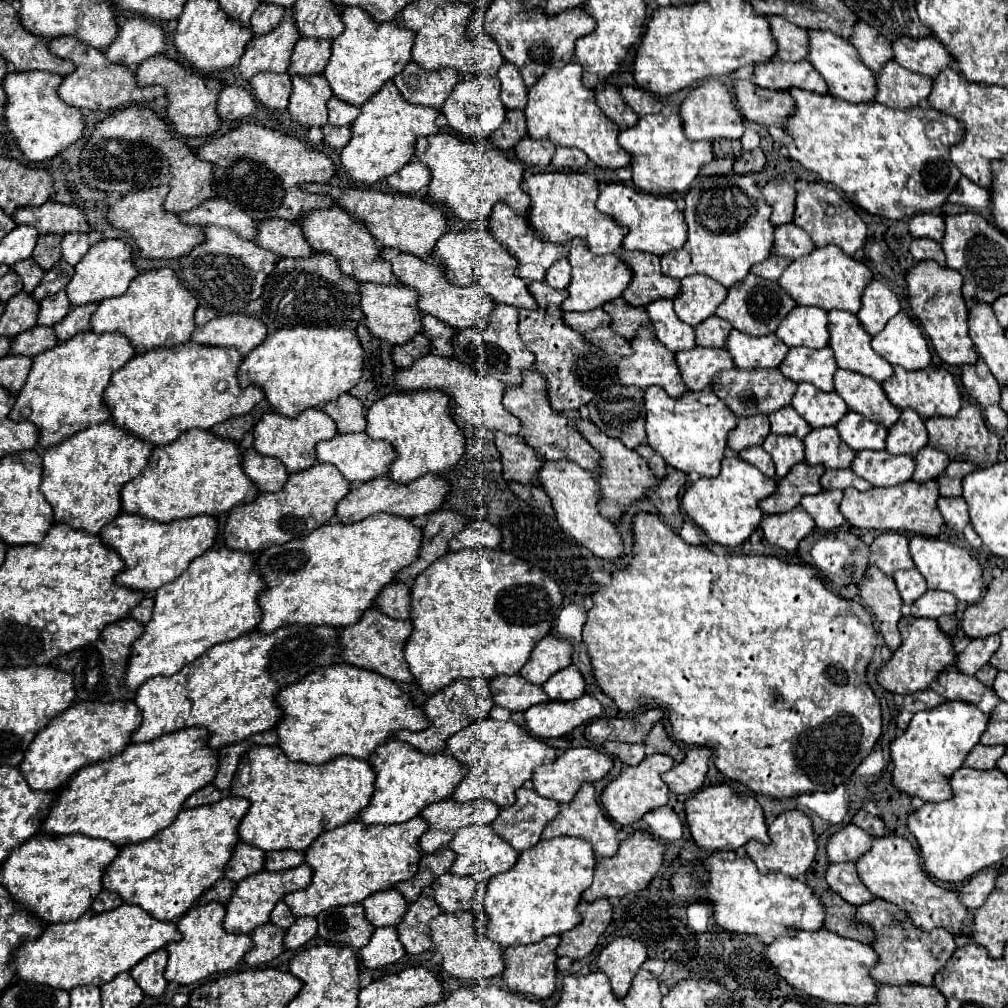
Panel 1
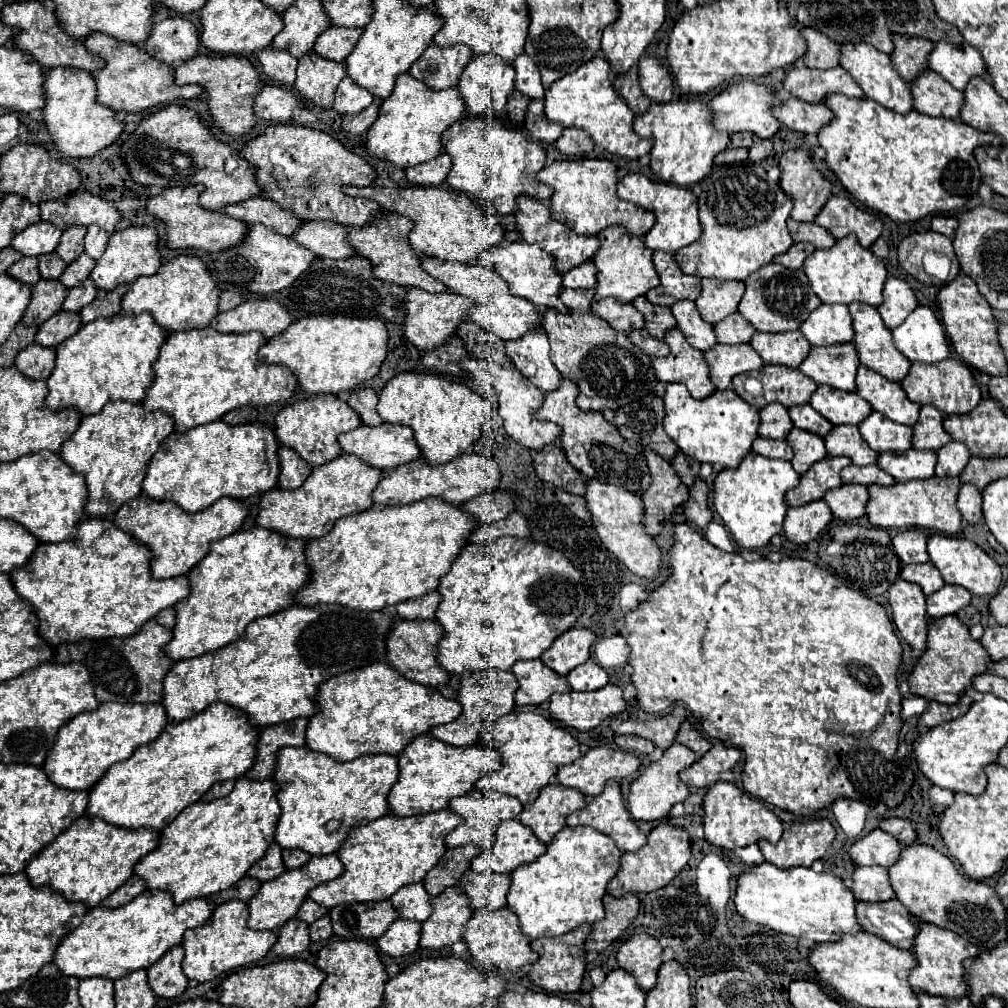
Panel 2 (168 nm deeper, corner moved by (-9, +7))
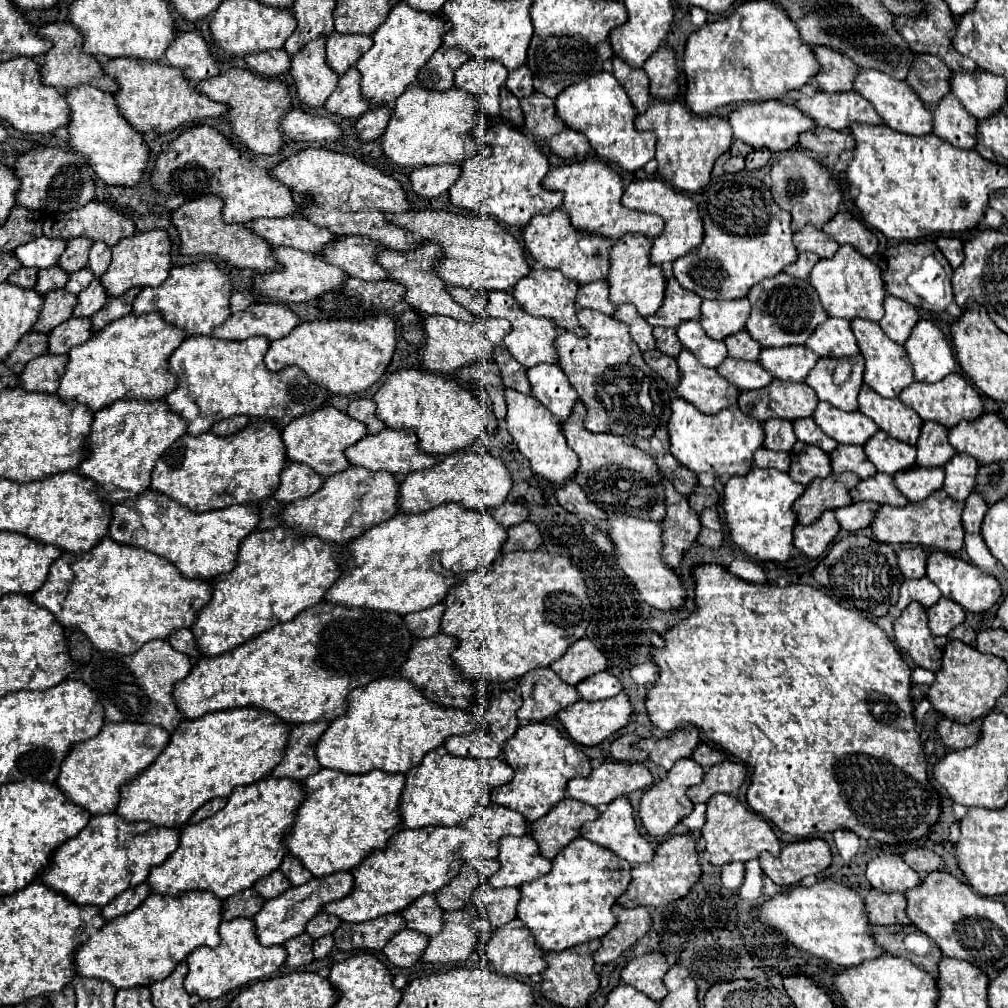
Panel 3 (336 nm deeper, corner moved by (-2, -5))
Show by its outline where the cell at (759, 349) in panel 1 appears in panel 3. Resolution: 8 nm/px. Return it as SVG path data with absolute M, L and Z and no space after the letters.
M785 346L785 348L763 348L759 362L779 380L805 382L807 374L815 368L819 356L807 346Z

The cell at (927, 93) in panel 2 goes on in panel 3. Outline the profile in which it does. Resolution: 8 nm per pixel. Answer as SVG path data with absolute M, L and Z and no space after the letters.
M947 94L939 106L933 108L935 128L933 134L947 140L949 144L963 148L963 150L975 150L975 138L977 138L977 126L979 122L975 116L971 116L963 104L957 100L957 96Z

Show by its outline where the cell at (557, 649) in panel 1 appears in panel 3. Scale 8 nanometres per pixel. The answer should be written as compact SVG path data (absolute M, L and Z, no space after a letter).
M587 638L571 644L567 652L551 664L551 670L567 684L579 684L587 676L607 670L605 654Z

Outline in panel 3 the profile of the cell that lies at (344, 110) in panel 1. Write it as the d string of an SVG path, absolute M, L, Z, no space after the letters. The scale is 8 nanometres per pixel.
M351 66L339 80L333 94L327 98L325 108L343 118L359 118L371 106L371 102L361 94L361 74L355 66Z

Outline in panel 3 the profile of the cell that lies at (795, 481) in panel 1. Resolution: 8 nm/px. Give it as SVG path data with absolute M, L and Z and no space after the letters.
M853 472L831 474L823 480L813 480L793 506L799 516L799 524L813 524L825 510L837 510L853 504L849 492L857 486L857 482L859 476Z

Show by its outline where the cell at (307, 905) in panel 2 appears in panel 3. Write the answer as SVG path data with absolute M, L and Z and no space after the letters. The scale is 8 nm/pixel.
M319 912L319 916L315 916L309 924L307 924L307 934L311 938L321 938L321 936L327 936L327 934L333 934L335 928L341 924L339 918L327 914L327 912Z

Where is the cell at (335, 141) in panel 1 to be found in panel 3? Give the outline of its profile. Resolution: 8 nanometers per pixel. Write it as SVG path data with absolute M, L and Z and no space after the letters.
M375 106L373 110L365 112L355 122L355 130L357 130L359 138L365 140L365 142L381 138L383 132L385 132L385 128L387 128L387 124L389 124L391 114L393 114L393 110L389 106Z

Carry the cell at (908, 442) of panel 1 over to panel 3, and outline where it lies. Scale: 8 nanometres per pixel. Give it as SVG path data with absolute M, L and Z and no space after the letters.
M925 422L921 428L921 436L917 442L917 464L931 468L931 466L945 466L957 452L947 440L949 430L939 422Z

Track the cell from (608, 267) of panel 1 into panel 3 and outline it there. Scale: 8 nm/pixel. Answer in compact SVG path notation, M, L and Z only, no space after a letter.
M625 234L623 238L619 238L611 248L611 276L607 278L611 286L611 302L617 306L635 304L639 308L639 314L643 314L645 318L655 314L663 304L667 282L663 268L649 262L651 246L653 240L649 240L649 236L645 234Z

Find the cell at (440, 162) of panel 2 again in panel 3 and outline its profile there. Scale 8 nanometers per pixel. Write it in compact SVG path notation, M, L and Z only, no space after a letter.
M435 164L435 166L423 166L411 172L411 186L419 196L425 198L437 198L455 184L459 178L461 168L457 164Z

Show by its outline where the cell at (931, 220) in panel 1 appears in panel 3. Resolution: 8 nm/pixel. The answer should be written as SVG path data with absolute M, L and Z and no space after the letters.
M939 238L937 246L949 260L953 270L957 270L963 264L963 242L959 238Z

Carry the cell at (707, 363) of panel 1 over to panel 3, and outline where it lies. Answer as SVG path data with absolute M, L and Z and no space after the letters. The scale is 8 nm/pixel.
M727 358L717 372L741 390L759 390L773 382L773 374L767 372L759 362L743 362Z

